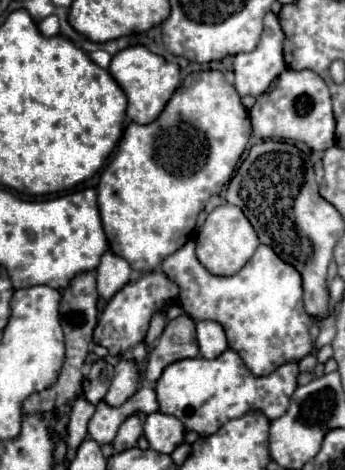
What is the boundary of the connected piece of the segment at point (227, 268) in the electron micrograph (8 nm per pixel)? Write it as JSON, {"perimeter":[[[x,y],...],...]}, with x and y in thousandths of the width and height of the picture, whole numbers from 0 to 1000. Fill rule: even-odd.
{"perimeter":[[[643,434],[603,455],[586,494],[568,506],[568,545],[603,579],[626,587],[661,587],[684,583],[684,574],[696,574],[707,557],[719,557],[719,549],[736,540],[748,523],[754,523],[748,502],[719,464],[707,460],[707,451],[690,438]]]}

